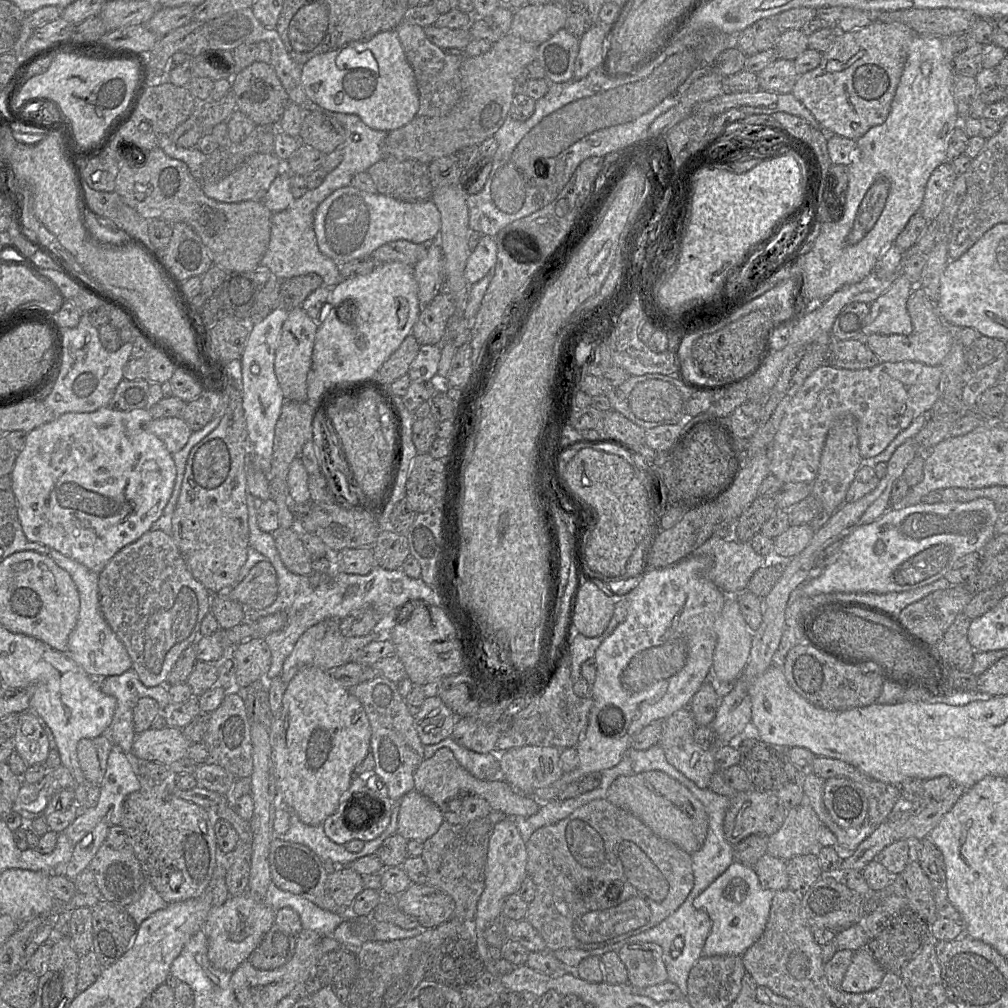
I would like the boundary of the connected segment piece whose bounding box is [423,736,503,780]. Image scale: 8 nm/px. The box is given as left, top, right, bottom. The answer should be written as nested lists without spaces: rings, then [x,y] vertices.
[[[451,736],[437,744],[424,745],[423,756],[428,759],[440,748],[452,751],[457,762],[478,779],[503,780],[499,767],[499,755],[492,753],[478,753],[456,743]]]

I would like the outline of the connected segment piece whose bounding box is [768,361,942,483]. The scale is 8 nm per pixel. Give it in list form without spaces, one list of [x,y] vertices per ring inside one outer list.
[[[900,361],[900,362],[881,362],[878,365],[866,368],[866,369],[846,369],[830,364],[824,364],[813,371],[809,377],[804,381],[802,386],[797,390],[794,396],[791,398],[784,416],[780,422],[776,435],[771,442],[771,446],[768,449],[769,457],[769,473],[772,473],[783,483],[790,482],[806,482],[812,483],[818,473],[820,458],[822,449],[826,440],[826,436],[833,421],[839,416],[846,413],[853,414],[857,419],[857,431],[858,431],[858,447],[860,455],[863,459],[871,459],[879,453],[881,453],[890,442],[904,429],[906,429],[920,414],[932,409],[936,400],[940,397],[940,382],[942,378],[942,368],[940,365],[930,366],[920,362],[912,361]]]

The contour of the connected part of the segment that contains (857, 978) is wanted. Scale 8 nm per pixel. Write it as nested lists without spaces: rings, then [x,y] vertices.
[[[867,948],[854,951],[840,988],[849,993],[868,992],[882,982],[885,970],[878,964]]]

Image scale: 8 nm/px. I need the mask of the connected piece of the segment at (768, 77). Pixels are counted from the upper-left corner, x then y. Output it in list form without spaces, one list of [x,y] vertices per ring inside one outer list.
[[[778,58],[757,73],[760,89],[774,93],[791,93],[799,74],[794,61]]]

